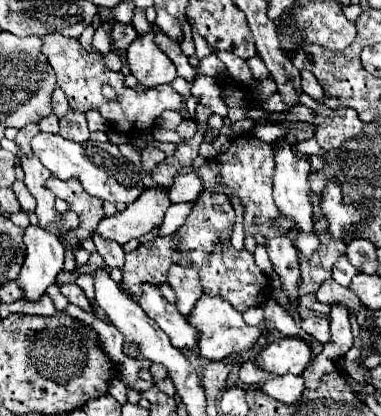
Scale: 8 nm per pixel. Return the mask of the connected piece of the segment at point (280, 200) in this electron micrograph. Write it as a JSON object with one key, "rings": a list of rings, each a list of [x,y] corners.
{"rings":[[[280,138],[278,140],[278,148],[276,152],[276,174],[274,174],[274,202],[278,206],[278,210],[294,224],[292,232],[294,232],[294,248],[300,256],[310,258],[318,246],[320,246],[320,238],[318,232],[314,228],[314,212],[312,212],[312,192],[310,192],[310,162],[296,156],[290,148],[290,144]]]}

